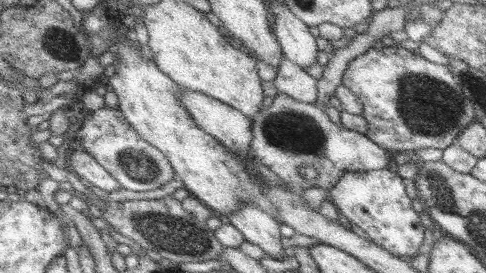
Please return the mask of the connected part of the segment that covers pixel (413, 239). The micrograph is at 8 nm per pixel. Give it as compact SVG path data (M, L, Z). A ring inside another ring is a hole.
M394 168L346 173L328 192L335 208L349 223L363 229L369 239L396 255L414 256L421 247L425 227L413 209L403 178Z

